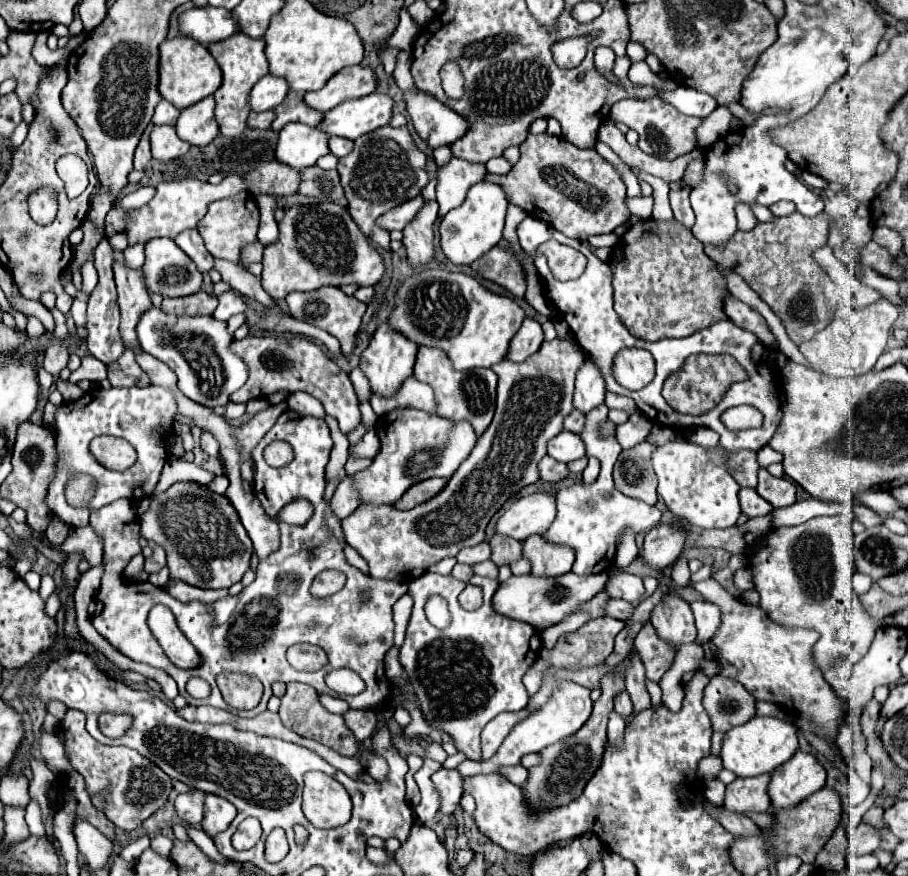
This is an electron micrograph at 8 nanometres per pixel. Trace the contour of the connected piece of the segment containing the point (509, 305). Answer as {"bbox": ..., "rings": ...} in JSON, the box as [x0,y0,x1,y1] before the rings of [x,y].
{"bbox":[389,269,525,371],"rings":[[[423,269],[411,275],[397,291],[397,307],[389,317],[393,327],[405,333],[405,337],[413,339],[419,345],[439,347],[447,355],[451,355],[453,367],[457,367],[459,371],[475,369],[475,367],[491,367],[495,363],[501,363],[507,357],[509,343],[519,331],[523,319],[525,319],[525,311],[513,299],[491,293],[475,277],[469,277],[465,273],[451,273],[443,269]]]}

